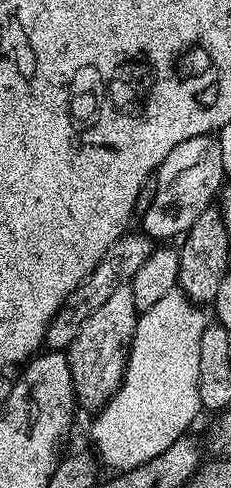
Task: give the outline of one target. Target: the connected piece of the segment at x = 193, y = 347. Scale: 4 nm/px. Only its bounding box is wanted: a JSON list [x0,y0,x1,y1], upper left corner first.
[91,290,209,472]

